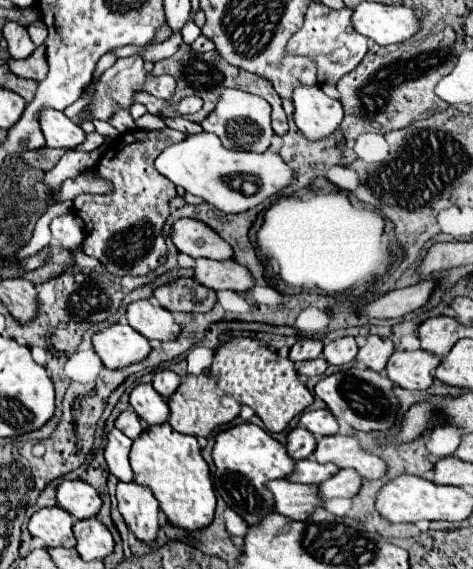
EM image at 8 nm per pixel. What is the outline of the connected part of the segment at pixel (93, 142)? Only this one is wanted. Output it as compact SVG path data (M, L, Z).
M92 132L92 134L86 134L86 140L84 140L82 144L78 144L76 150L80 150L80 152L92 152L92 150L96 150L102 142L104 142L104 136L100 136L98 132Z

